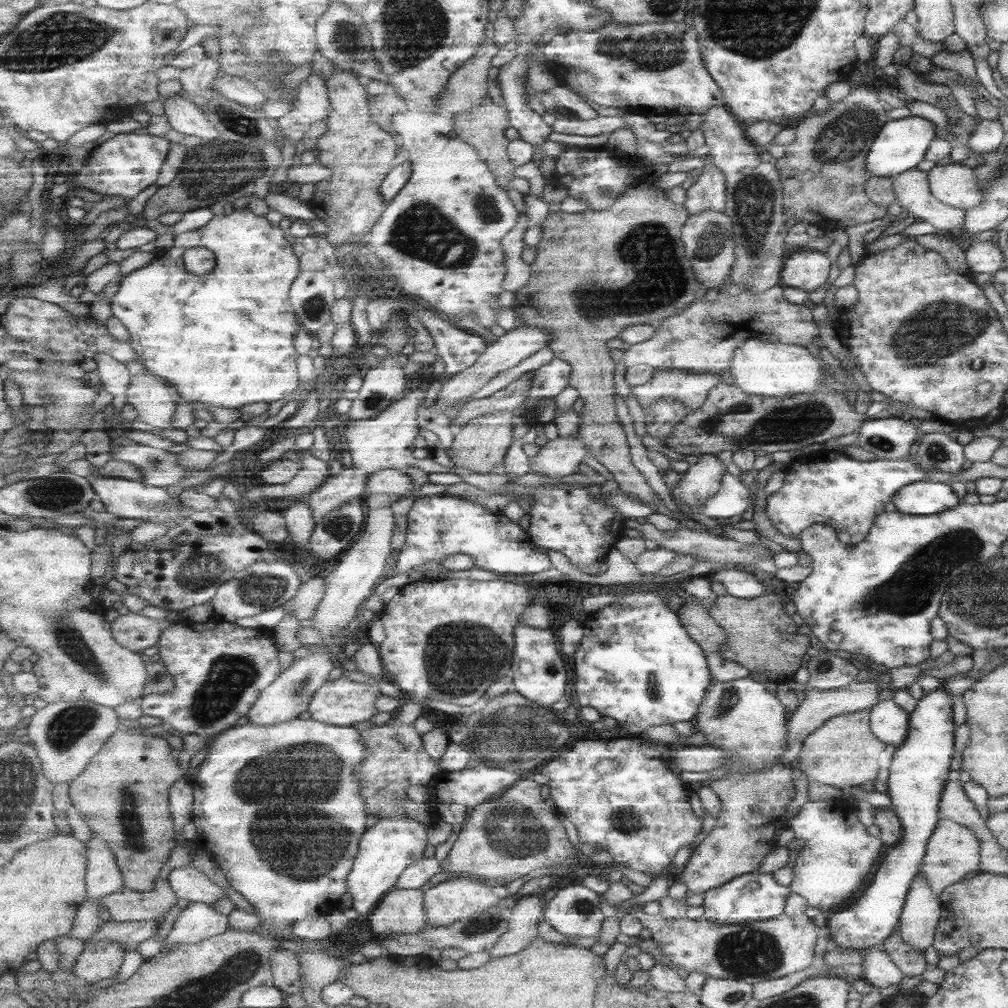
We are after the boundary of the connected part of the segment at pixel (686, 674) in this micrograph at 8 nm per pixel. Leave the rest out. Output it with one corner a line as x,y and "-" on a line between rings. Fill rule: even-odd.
642,592
619,597
606,607
589,613
582,625
585,636
574,655
579,706
592,706
601,715
614,718
617,728
632,735
659,724
687,722
698,715
707,691
713,686
709,660
703,647
691,638
680,612
669,608
661,595

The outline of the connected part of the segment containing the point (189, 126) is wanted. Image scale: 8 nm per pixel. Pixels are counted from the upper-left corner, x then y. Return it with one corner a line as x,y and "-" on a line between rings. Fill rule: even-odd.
181,93
171,96
163,105
170,125
177,132
197,136
205,143
220,137
220,132
206,117
204,110
181,97

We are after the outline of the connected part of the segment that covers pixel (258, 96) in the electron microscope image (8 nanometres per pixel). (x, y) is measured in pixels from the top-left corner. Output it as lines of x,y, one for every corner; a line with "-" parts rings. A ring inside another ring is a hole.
223,75
211,82
214,95
228,98
233,102
242,104
250,109
258,109
268,101
266,94
255,88
249,80
233,75

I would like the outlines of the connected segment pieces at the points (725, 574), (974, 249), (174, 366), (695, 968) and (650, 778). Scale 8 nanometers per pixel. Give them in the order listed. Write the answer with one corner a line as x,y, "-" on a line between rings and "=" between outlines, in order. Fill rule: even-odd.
720,568
709,574
712,580
720,582
726,589
727,594
740,598
740,599
755,599
765,594
765,586
759,582
759,579
755,578
753,573
749,571
741,571
732,568
=
990,241
971,243
964,250
964,260
970,274
992,274
1004,268
999,247
=
244,208
242,210
235,210
227,215
217,215
213,217
203,228
193,232
184,232
183,234
174,237
174,243
171,248
160,250
148,265
136,269
126,275
121,283
119,289
112,297
110,306
113,316
118,318
126,327
130,334
130,344
138,354
138,359
144,368
167,380
171,386
171,390
175,395
177,401
177,410
175,417
173,417
173,428
184,430
187,426
194,424
196,419
193,410
198,408
208,408
208,406
217,406
217,408
241,408
247,404
255,404
264,402
270,404
277,402
289,394
292,394
299,386
299,376
297,375
297,358
299,354
295,351
295,334
301,329
304,329
298,314
294,311
294,306
290,301
290,290
295,279
299,276
299,255
294,251
294,245
285,238
288,230
283,230
266,217
266,215
255,215
253,212
-
195,246
202,246
211,250
216,256
217,268
213,268
209,274
205,276
195,276
185,268
183,264
183,254
189,248
=
642,913
639,920
651,932
651,939
665,956
664,961
682,968
688,975
702,972
708,978
747,981
756,985
764,980
783,978
816,964
815,946
821,928
817,928
813,919
805,914
783,914
769,921
747,924
717,924
704,918
689,920
687,917
669,920
660,913
654,916
=
620,738
617,740
599,740
595,746
593,746
593,740
581,740
581,742
576,742
572,749
567,752
562,753
562,755
553,760
542,768
541,774
550,779
548,786
550,787
550,797
555,802
555,808
558,812
561,812
568,820
577,828
578,838
580,842
585,842
585,844
595,844
599,847
599,850
605,850
610,854
610,856
615,860
616,864
621,864
627,869
635,870
641,873
647,873
654,875
654,878
665,874
668,869
671,869
673,858
675,854
679,852
679,848
687,846
690,850
693,850
693,845
691,842
695,840
695,836
701,832
701,819
699,819
693,813
693,808
691,808
691,802
689,801
689,783
685,783
679,774
673,774
668,769
667,763
662,758
649,758
646,752
643,752
641,756
641,746
639,742
635,742
635,738

